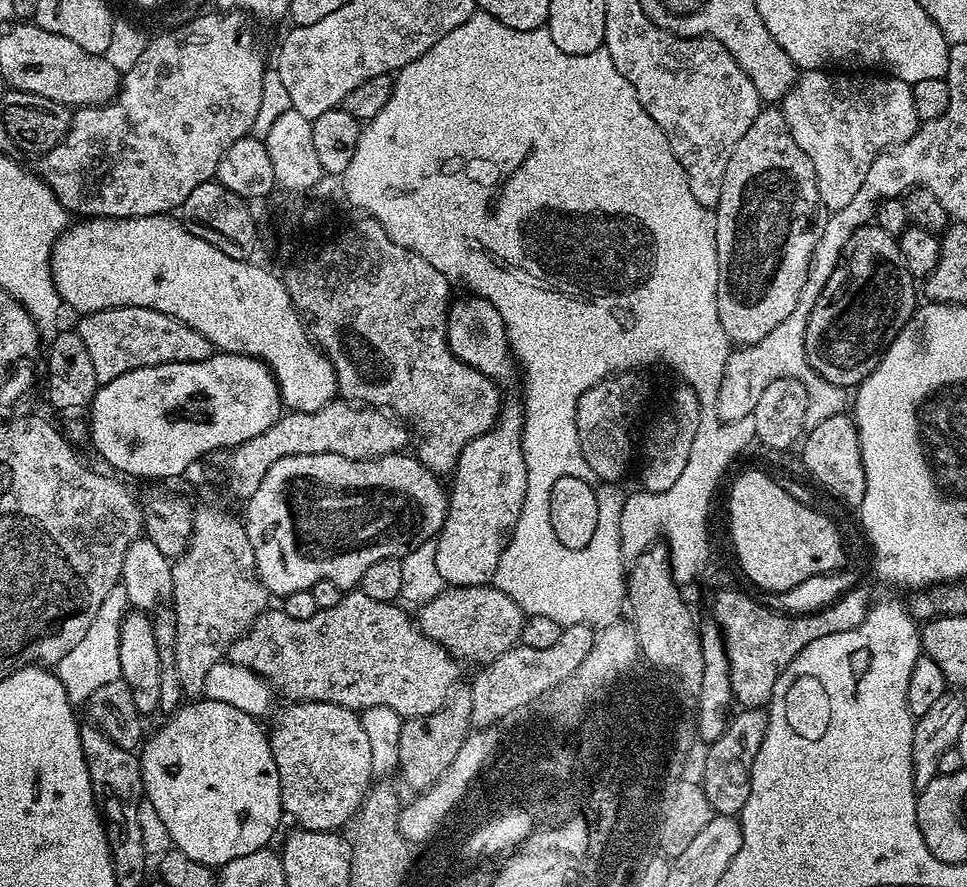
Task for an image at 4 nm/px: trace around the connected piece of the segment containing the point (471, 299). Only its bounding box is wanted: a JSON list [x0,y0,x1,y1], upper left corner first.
[448,294,518,382]

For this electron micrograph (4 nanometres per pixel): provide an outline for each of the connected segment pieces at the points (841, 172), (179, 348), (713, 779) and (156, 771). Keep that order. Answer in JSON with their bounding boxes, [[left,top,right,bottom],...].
[[782,70,922,213],[78,308,214,385],[702,708,768,817],[138,698,282,870]]

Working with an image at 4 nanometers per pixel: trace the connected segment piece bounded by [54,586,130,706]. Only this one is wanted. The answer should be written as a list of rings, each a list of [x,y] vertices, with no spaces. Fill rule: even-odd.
[[[118,586],[114,590],[110,590],[110,594],[106,594],[98,614],[94,614],[94,622],[90,622],[90,630],[86,630],[82,642],[78,642],[78,646],[74,646],[74,650],[70,650],[70,654],[66,654],[66,658],[62,658],[54,665],[55,674],[62,682],[73,706],[87,705],[94,690],[99,690],[101,686],[121,679],[119,630],[120,624],[129,612],[130,605],[124,587]]]

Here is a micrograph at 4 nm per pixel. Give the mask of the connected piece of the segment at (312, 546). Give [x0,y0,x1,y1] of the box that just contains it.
[242,452,448,598]

